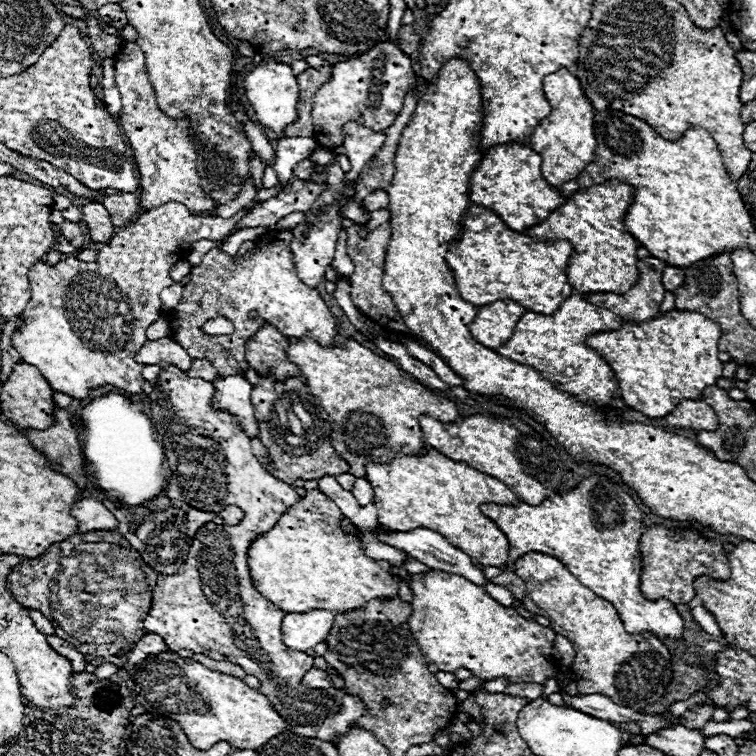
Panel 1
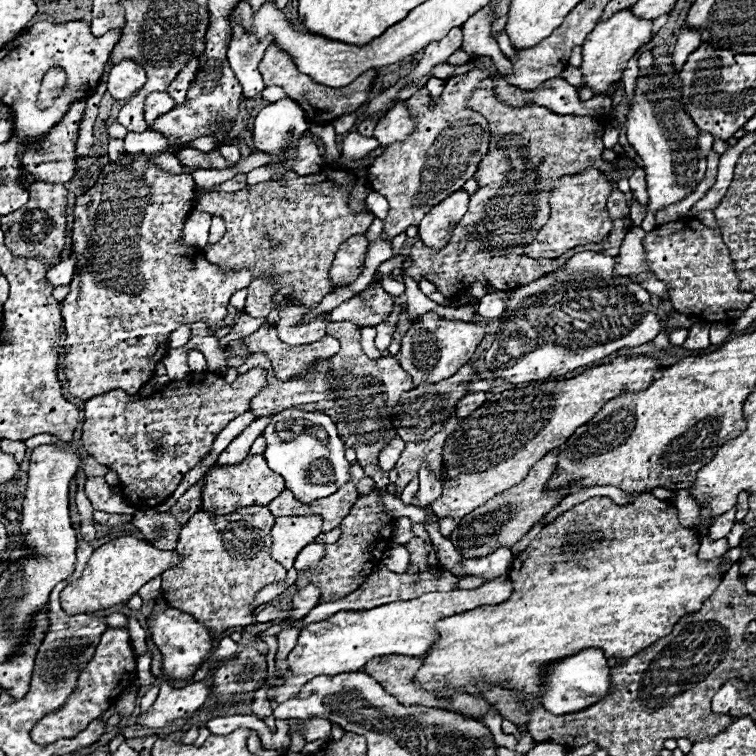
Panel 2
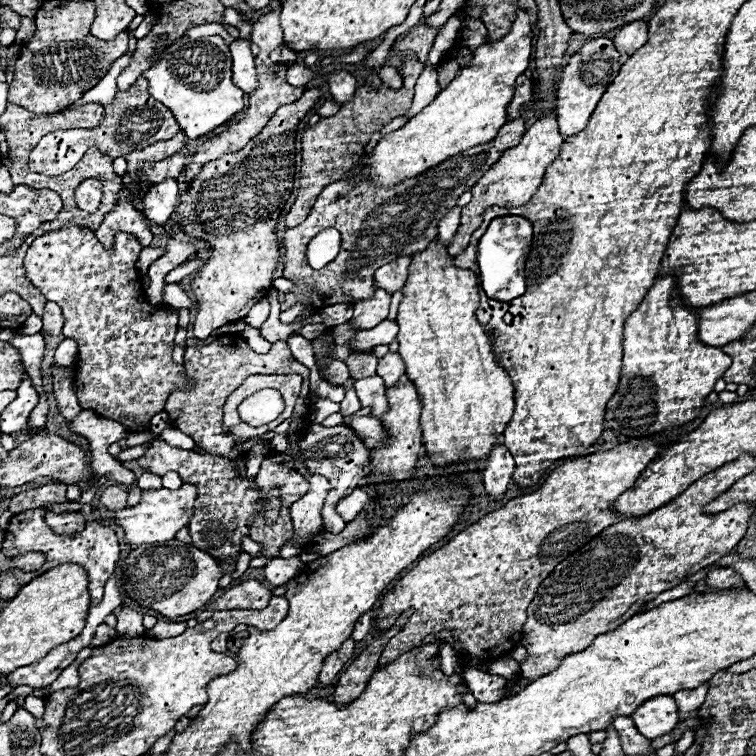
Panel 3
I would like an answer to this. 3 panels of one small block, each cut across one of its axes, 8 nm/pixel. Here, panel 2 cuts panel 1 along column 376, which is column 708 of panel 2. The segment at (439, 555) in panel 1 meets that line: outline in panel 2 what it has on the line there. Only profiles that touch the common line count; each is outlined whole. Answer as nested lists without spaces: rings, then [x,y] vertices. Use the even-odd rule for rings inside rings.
[[[732,508],[730,512],[726,512],[720,518],[716,518],[708,528],[708,538],[712,538],[712,540],[724,538],[730,532],[730,528],[734,526],[734,514],[736,514],[736,510]]]

